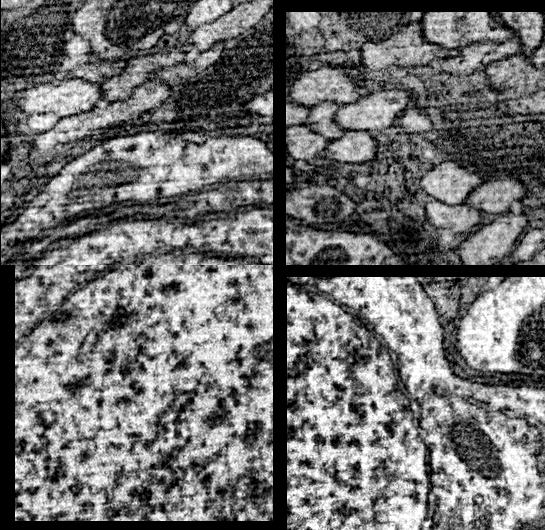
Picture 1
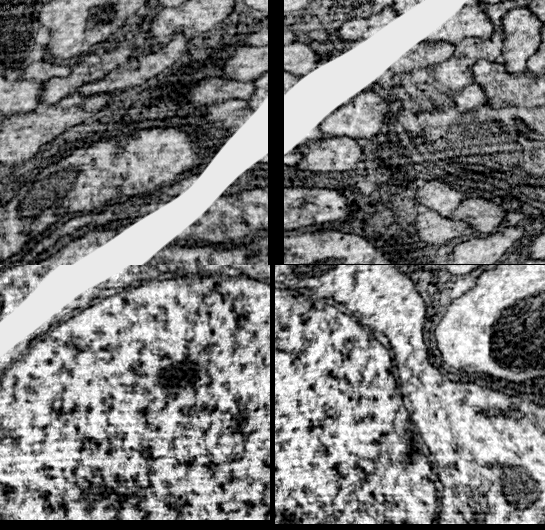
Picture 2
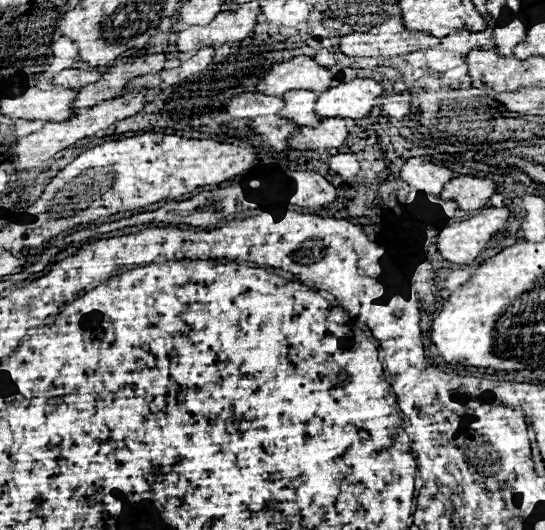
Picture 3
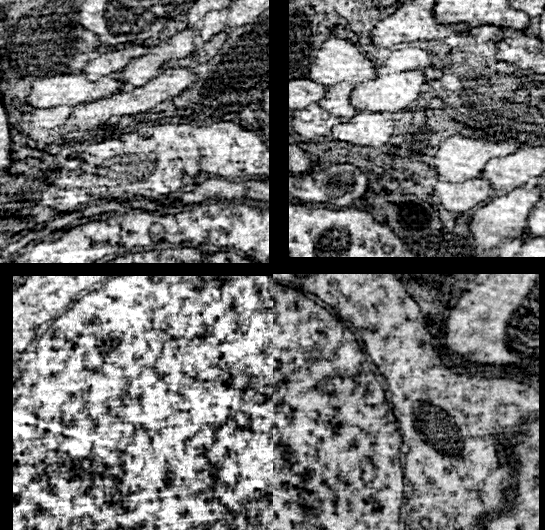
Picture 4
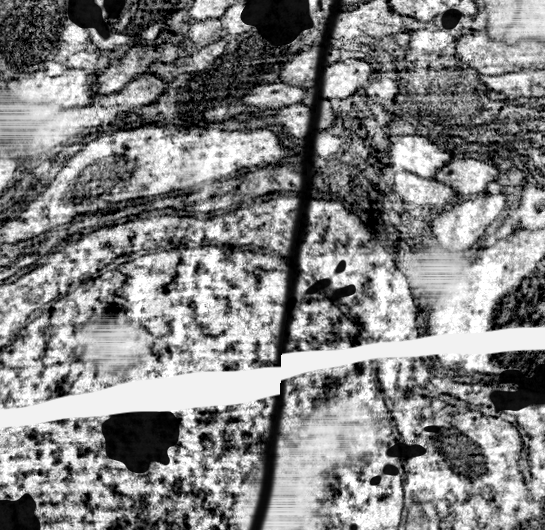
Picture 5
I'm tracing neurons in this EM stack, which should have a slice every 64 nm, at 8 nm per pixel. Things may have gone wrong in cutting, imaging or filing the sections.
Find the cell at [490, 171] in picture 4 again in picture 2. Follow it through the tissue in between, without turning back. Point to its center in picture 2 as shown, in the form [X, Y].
[486, 217]

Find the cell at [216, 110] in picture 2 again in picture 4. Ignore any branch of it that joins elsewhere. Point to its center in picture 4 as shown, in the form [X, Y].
[313, 122]

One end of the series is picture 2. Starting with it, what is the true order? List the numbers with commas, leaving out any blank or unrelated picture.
2, 3, 5, 1, 4

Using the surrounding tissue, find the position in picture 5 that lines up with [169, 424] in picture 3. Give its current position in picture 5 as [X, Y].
[184, 441]

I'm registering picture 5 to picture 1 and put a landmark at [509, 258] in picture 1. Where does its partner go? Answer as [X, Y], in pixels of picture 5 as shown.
[490, 237]

